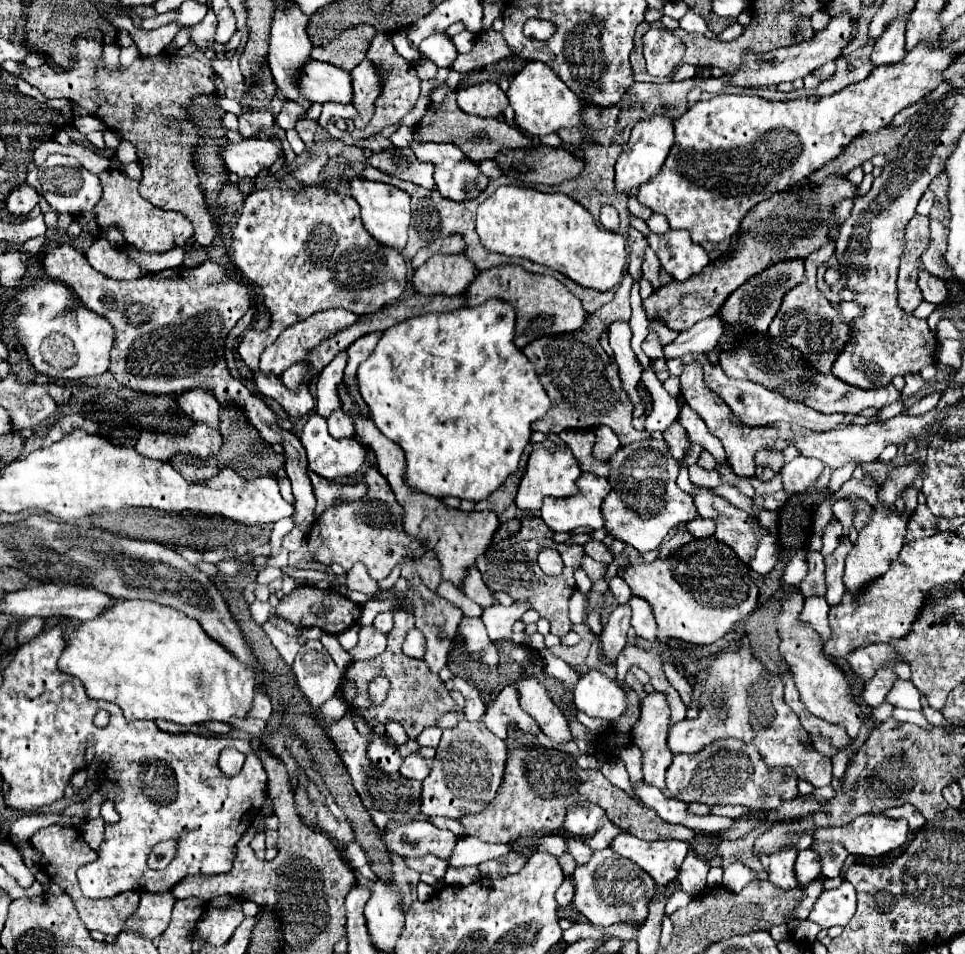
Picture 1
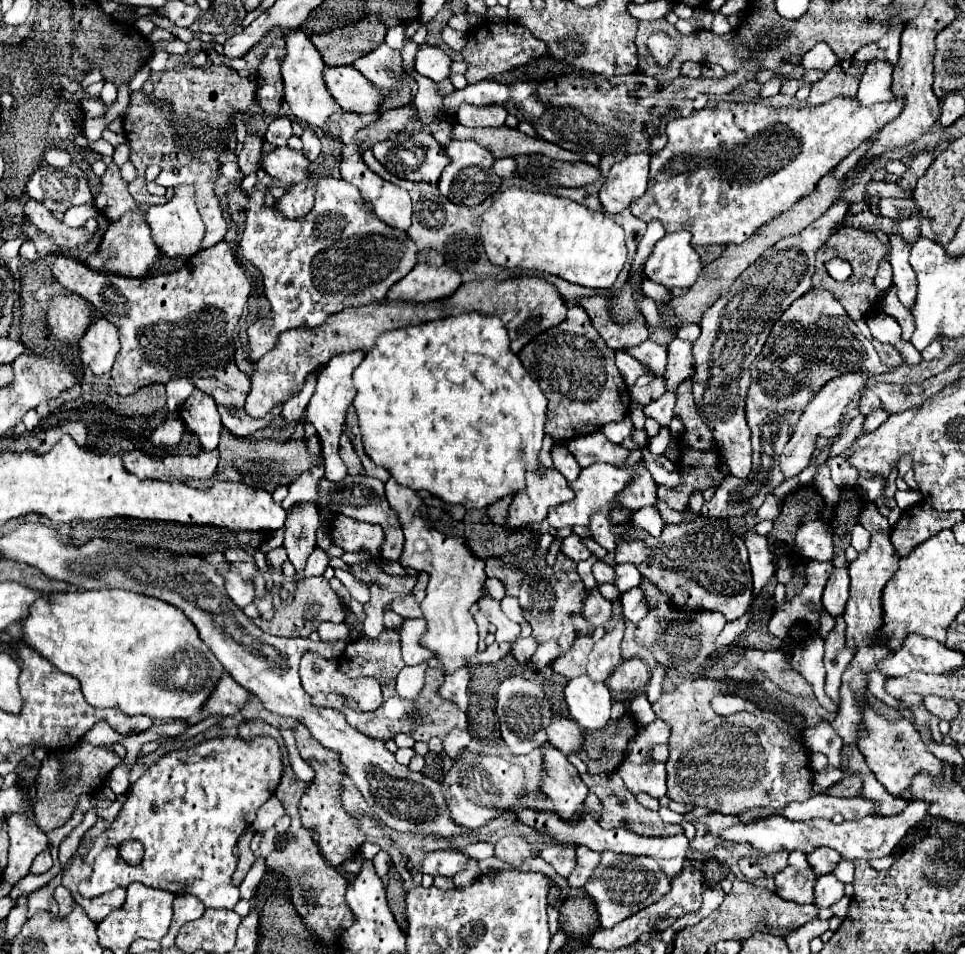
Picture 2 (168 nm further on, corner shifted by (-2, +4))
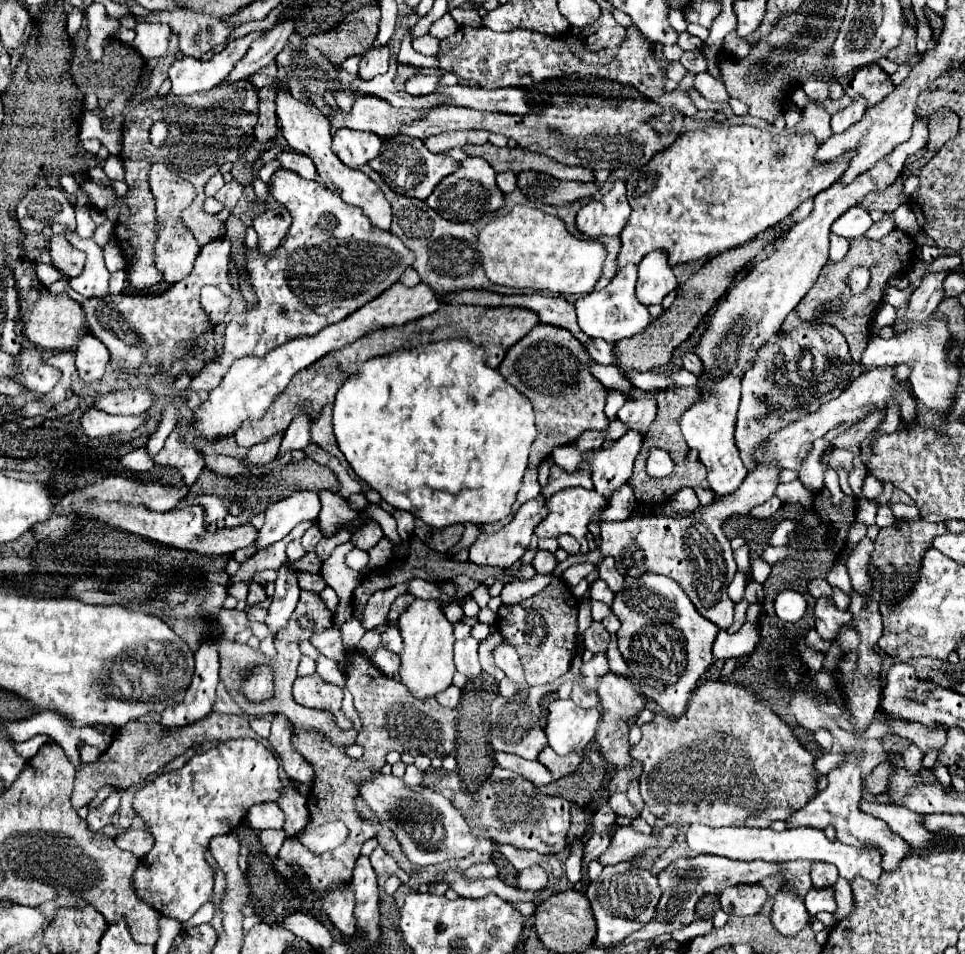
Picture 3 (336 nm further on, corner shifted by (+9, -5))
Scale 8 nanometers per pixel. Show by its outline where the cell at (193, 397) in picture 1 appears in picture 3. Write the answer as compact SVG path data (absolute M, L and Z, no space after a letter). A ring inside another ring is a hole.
M177 432L167 438L163 450L153 458L153 462L159 466L175 466L187 486L191 486L203 470L203 456L185 442L181 442Z

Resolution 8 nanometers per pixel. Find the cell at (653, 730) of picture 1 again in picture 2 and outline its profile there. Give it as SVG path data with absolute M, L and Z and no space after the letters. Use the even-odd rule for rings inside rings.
M624 761L618 767L618 774L628 787L628 791L632 791L634 795L638 791L644 791L644 793L660 799L668 791L668 787L666 787L666 765L664 763L634 765Z

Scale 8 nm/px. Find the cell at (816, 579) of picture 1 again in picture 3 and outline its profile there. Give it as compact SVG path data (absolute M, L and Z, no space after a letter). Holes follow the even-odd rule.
M813 580L809 584L809 592L813 598L827 598L827 600L833 600L833 588L829 586L827 580Z

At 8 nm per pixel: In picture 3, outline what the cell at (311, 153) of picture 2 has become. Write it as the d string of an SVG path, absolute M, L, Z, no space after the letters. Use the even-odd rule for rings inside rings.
M289 150L289 152L277 154L275 160L279 162L279 168L291 170L291 172L299 174L305 180L315 180L315 176L317 176L317 170L313 166L313 160L311 158L305 158L303 154L297 154L297 152L291 152Z

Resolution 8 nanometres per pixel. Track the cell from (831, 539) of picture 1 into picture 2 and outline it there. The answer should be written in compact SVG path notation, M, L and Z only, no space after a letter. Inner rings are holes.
M808 521L796 533L796 551L806 559L814 561L832 561L832 527L824 521Z

